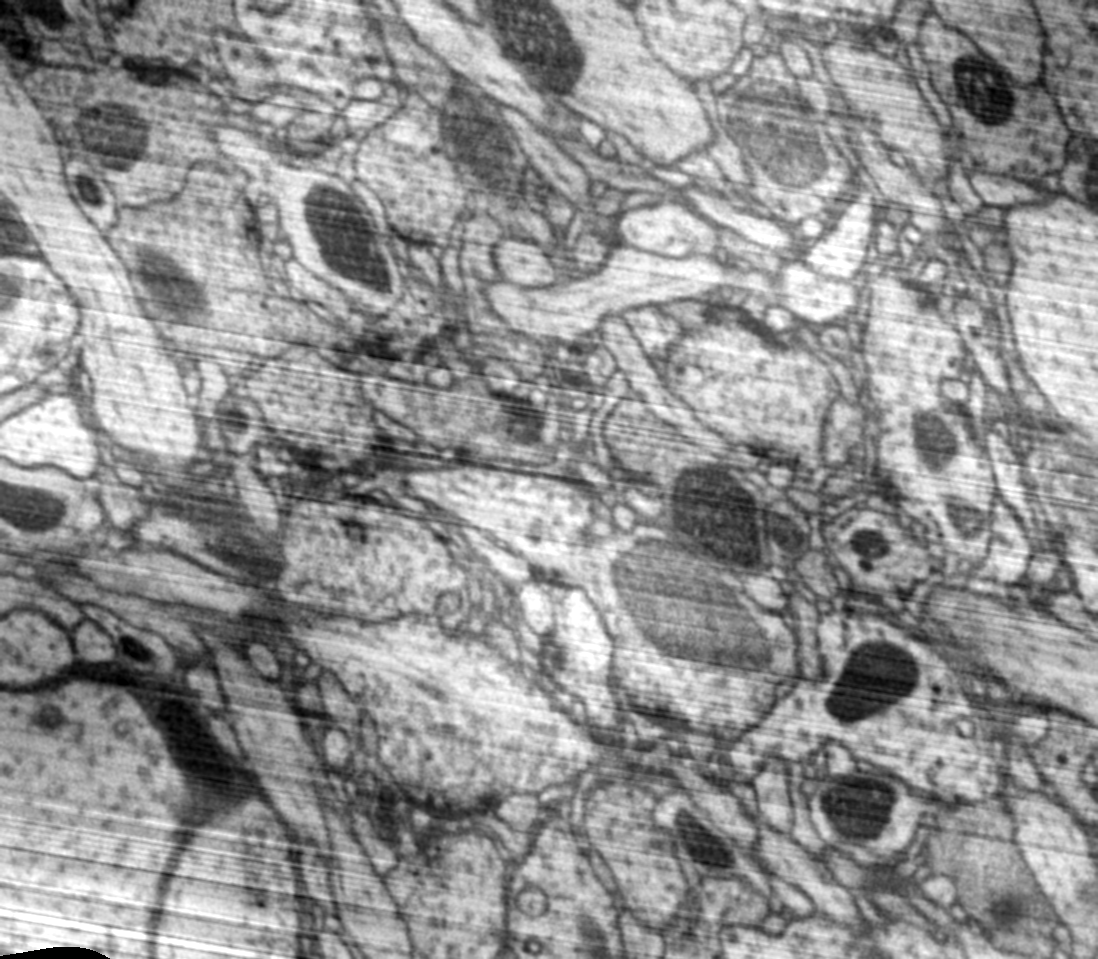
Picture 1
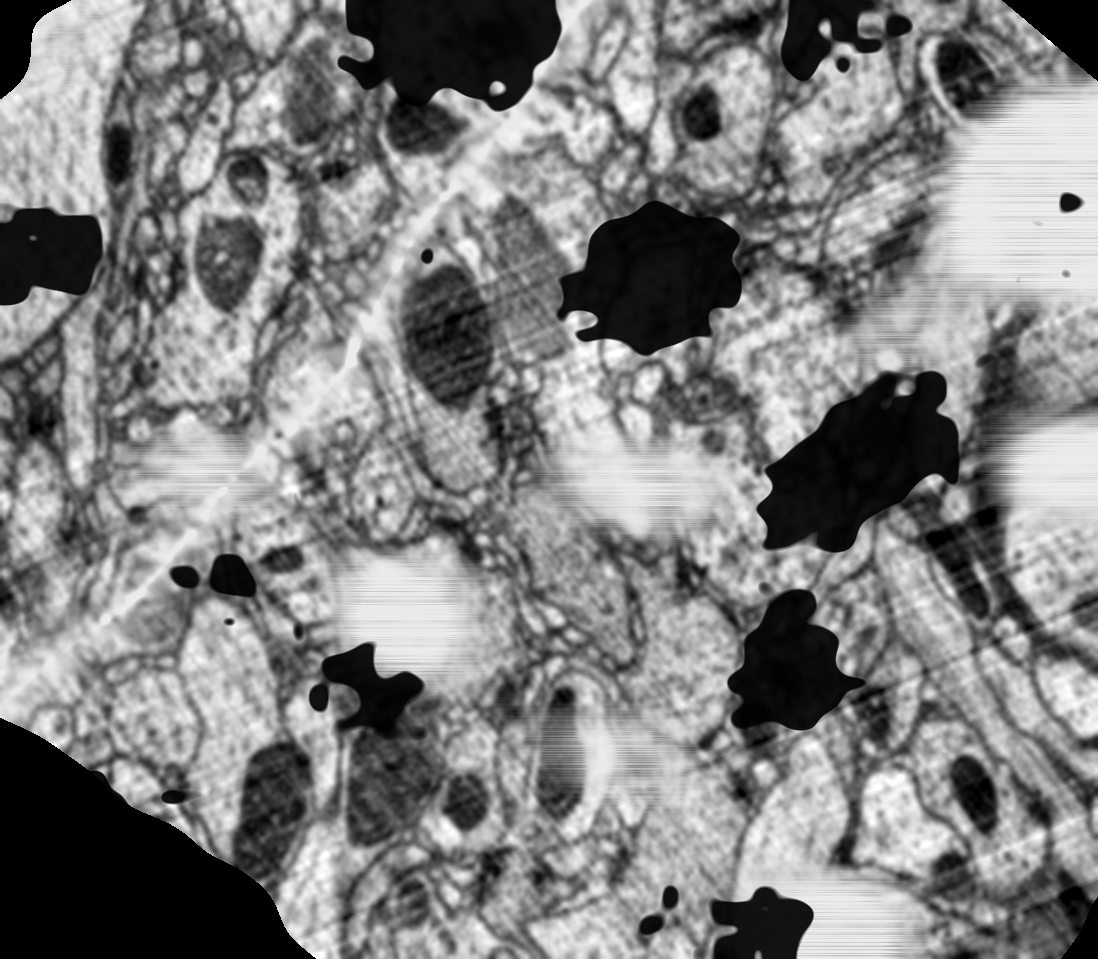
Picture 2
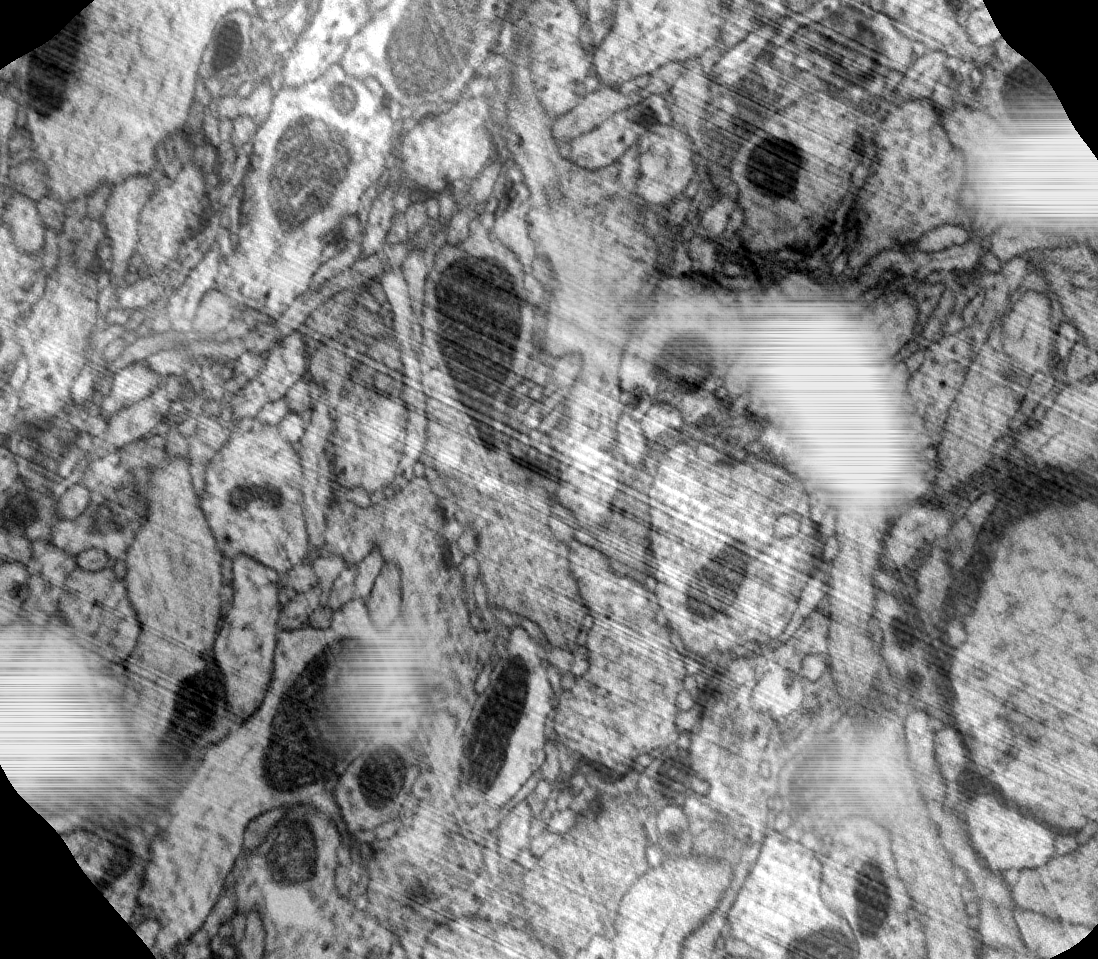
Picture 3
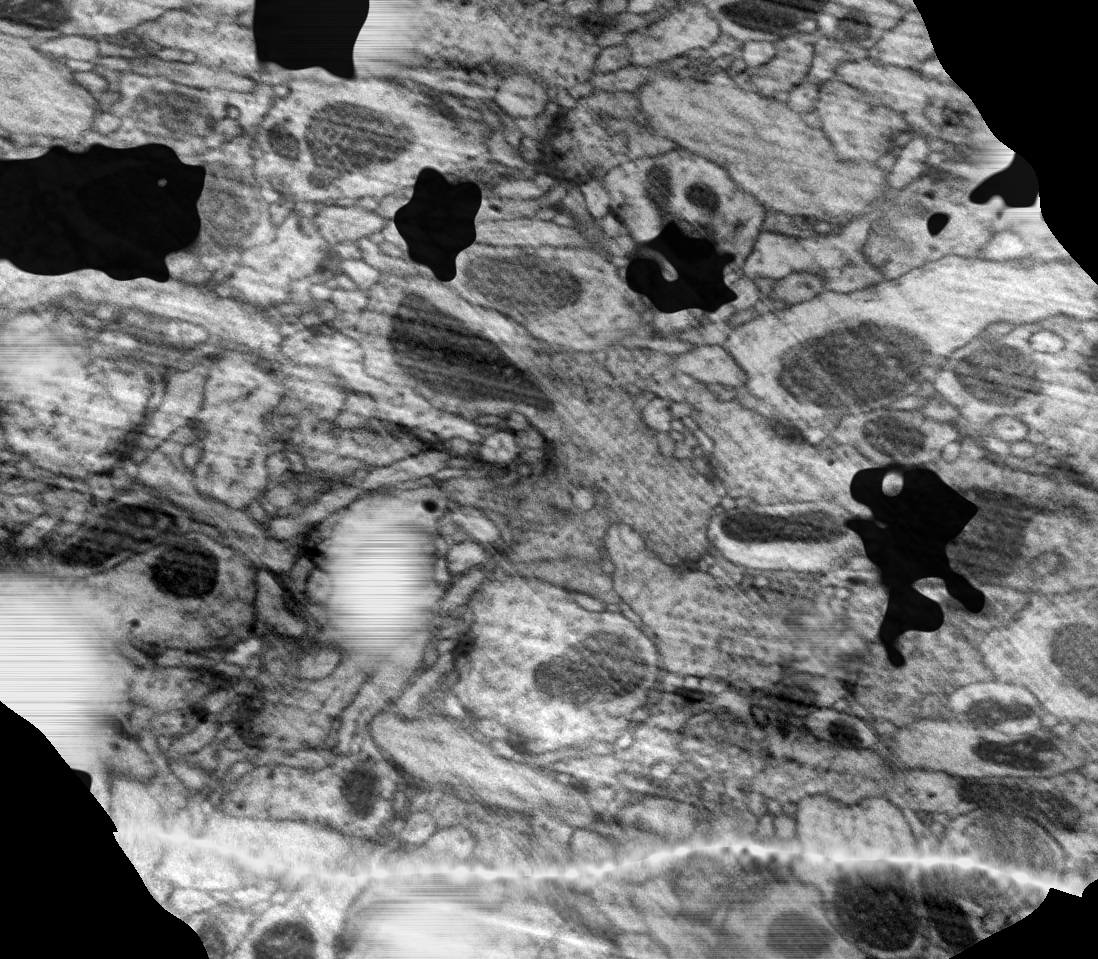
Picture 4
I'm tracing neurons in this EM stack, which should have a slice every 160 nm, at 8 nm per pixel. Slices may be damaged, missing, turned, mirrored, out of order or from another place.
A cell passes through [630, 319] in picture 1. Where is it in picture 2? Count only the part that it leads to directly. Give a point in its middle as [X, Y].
[381, 498]

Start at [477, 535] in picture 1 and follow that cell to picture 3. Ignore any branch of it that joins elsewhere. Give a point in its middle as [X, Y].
[631, 442]

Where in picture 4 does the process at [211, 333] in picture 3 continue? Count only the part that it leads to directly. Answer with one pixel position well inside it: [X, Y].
[519, 96]

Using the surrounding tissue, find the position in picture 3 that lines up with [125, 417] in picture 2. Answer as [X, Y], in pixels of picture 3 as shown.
[163, 307]

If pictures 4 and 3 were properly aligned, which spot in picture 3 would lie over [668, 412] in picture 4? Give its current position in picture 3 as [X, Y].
[445, 553]

